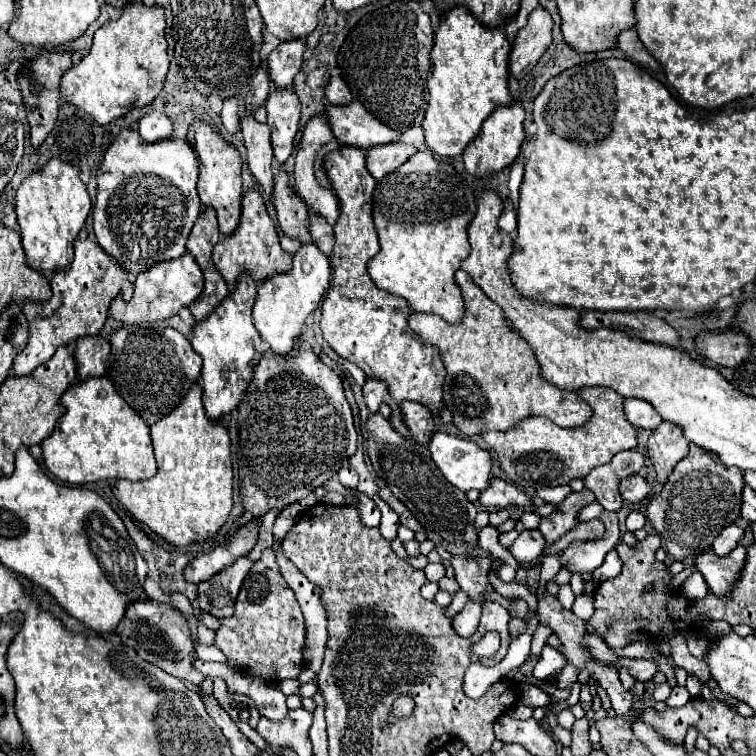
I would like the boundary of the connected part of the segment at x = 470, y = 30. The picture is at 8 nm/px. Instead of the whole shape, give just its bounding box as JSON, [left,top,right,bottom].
[423,7,513,157]

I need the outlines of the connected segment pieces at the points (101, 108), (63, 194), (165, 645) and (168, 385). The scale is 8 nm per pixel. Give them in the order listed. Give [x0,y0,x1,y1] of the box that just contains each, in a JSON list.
[[61,3,169,125],[15,157,91,273],[115,599,203,685],[107,327,201,425]]

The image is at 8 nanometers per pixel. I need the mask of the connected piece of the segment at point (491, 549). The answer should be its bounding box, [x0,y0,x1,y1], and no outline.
[477,525,505,559]

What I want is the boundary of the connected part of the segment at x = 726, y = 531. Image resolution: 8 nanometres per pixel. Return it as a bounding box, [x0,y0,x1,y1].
[711,523,743,555]

